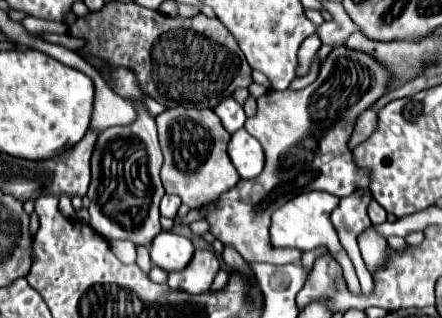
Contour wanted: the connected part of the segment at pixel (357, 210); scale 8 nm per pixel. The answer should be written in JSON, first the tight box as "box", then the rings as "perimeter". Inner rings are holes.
{"box":[331,189,373,293],"perimeter":[[[357,189],[351,197],[343,197],[339,201],[339,207],[335,209],[335,213],[331,213],[331,221],[333,221],[333,225],[339,233],[341,245],[345,247],[349,259],[355,265],[355,271],[357,271],[357,277],[361,281],[361,291],[363,293],[371,291],[373,281],[371,281],[371,275],[369,275],[369,271],[365,267],[365,261],[359,253],[357,237],[367,227],[371,227],[371,221],[369,215],[367,215],[367,207],[369,207],[371,199],[373,197],[371,197],[369,189]]]}

